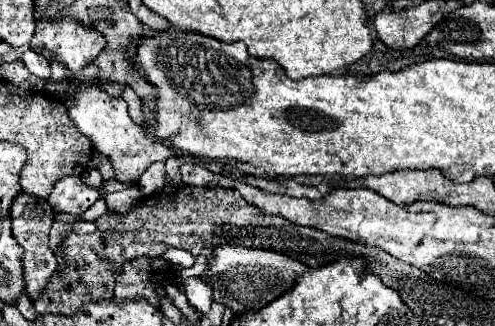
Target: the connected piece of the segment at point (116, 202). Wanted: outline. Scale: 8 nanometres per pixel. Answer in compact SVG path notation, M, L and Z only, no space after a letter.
M129 186L129 188L121 190L121 192L103 194L101 198L107 202L107 210L109 210L109 212L127 214L127 212L137 204L137 200L141 198L141 194L139 194L139 188L137 188L137 186Z

